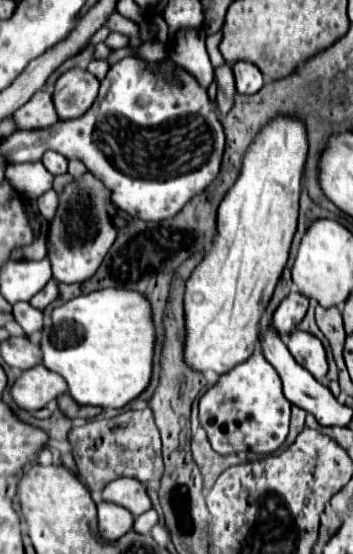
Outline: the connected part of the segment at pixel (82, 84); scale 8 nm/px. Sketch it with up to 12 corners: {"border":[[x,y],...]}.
{"border":[[68,69],[56,81],[60,119],[84,115],[98,95],[98,79]]}

